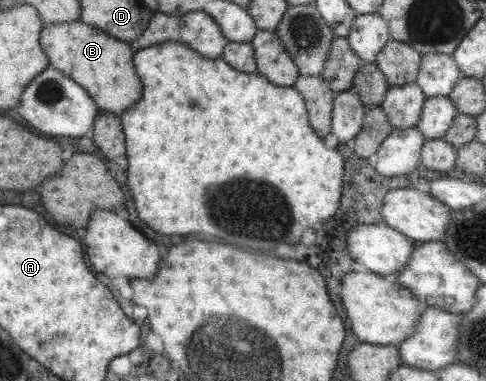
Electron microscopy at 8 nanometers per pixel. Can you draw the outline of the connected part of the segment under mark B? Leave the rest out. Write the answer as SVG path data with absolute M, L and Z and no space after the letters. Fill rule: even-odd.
M75 22L45 24L39 36L39 44L48 58L49 66L69 76L91 97L97 108L116 116L131 108L142 97L142 83L137 76L131 58L134 52L123 42L101 29Z

